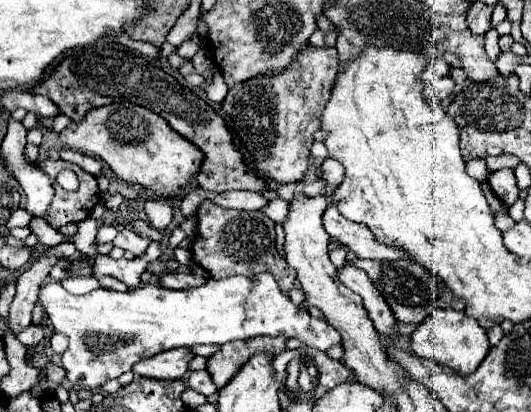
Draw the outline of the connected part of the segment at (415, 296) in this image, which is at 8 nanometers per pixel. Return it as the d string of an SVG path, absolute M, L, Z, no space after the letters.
M352 260L348 262L360 270L366 270L372 284L380 290L380 294L386 298L390 308L394 310L394 316L398 322L422 322L434 308L456 308L462 310L464 302L460 298L452 298L452 290L440 282L440 278L432 278L428 270L424 270L416 262L408 260Z

